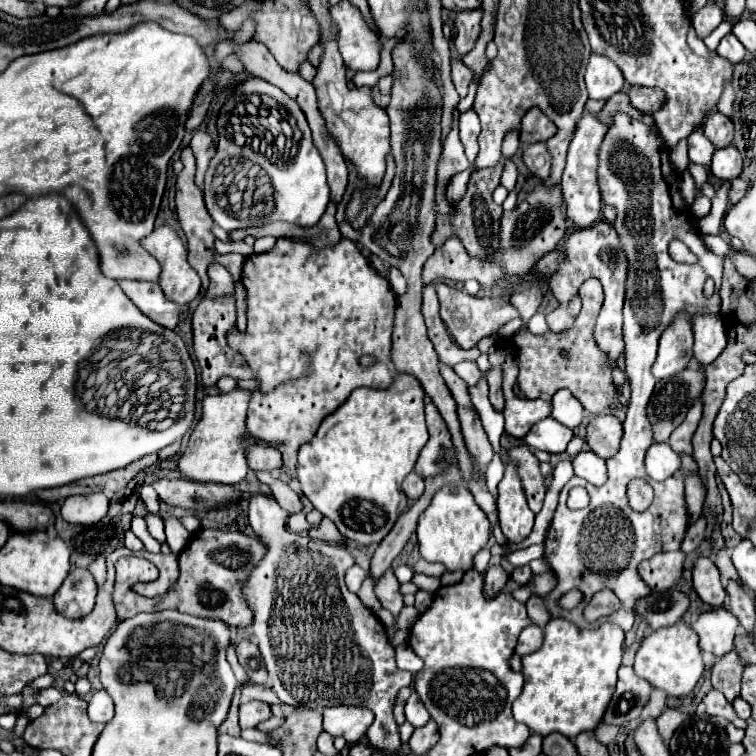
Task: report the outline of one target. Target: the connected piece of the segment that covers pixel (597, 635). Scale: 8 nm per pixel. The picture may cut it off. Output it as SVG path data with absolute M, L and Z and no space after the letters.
M551 618L545 626L543 644L533 654L523 656L525 686L521 696L513 703L513 717L531 728L539 736L549 736L551 732L561 732L569 740L585 730L595 730L601 722L603 712L615 692L617 670L623 656L623 630L617 624L605 622L599 628L579 628L565 618Z

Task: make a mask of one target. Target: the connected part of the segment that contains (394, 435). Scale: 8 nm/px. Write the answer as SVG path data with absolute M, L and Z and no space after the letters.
M399 374L387 390L357 388L345 404L321 422L315 438L299 448L297 478L303 494L311 500L315 510L337 526L345 538L365 546L379 544L389 534L395 520L407 510L409 502L401 490L401 482L413 470L421 448L427 444L423 396L425 392L419 380L409 374Z

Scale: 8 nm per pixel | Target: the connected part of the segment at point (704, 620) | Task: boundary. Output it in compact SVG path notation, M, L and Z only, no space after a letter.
M723 608L705 612L697 618L697 622L691 624L699 636L699 648L715 656L725 656L733 648L737 626L739 620L735 620L735 616Z

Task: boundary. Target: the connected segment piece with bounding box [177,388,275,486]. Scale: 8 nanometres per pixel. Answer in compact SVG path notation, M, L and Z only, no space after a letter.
M235 388L231 392L221 392L215 396L207 396L203 400L203 414L201 420L195 424L195 430L189 438L189 446L185 454L179 458L177 470L191 480L197 482L219 482L219 484L239 484L245 480L249 466L247 466L247 440L251 444L275 446L271 442L259 440L247 434L245 414L251 402L251 392L243 388Z

